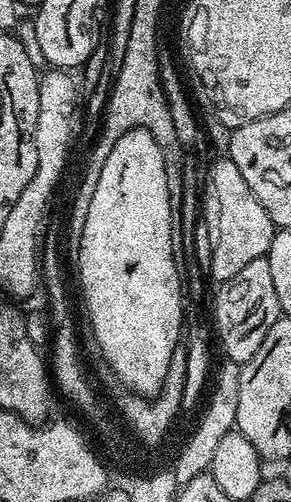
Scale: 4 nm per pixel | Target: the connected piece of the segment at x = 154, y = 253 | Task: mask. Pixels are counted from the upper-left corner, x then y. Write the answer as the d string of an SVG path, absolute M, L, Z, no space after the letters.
M136 127L133 131L128 131L122 137L118 137L118 141L114 145L114 149L110 149L110 157L106 157L106 165L102 165L102 173L98 173L98 181L94 185L94 197L90 197L90 209L86 213L86 225L80 230L80 241L78 244L78 250L80 250L80 287L84 290L84 303L88 306L88 319L92 322L92 331L96 334L96 343L100 346L100 351L104 354L104 359L106 362L112 366L112 371L125 383L123 385L129 392L133 392L139 396L152 397L155 396L160 386L163 385L163 379L167 377L168 370L171 369L171 363L174 360L174 356L177 354L176 346L178 348L182 343L182 324L184 322L184 306L180 304L180 290L178 289L178 269L177 269L177 259L176 253L173 250L173 224L174 224L174 204L170 201L170 193L168 192L168 178L166 177L166 161L164 160L164 154L162 149L156 144L156 138L150 134L149 131L145 131L143 127Z

